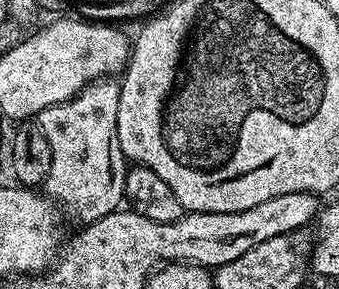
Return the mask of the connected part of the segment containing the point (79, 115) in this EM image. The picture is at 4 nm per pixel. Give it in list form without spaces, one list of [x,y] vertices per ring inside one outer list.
[[[115,78],[94,80],[93,83],[85,85],[73,98],[41,110],[37,117],[37,122],[42,126],[45,138],[53,150],[53,162],[49,166],[49,174],[45,181],[46,195],[56,205],[67,204],[68,210],[79,222],[100,220],[105,218],[105,214],[120,211],[125,200],[123,191],[129,161],[123,155],[121,142],[117,142],[119,86],[120,81]]]

